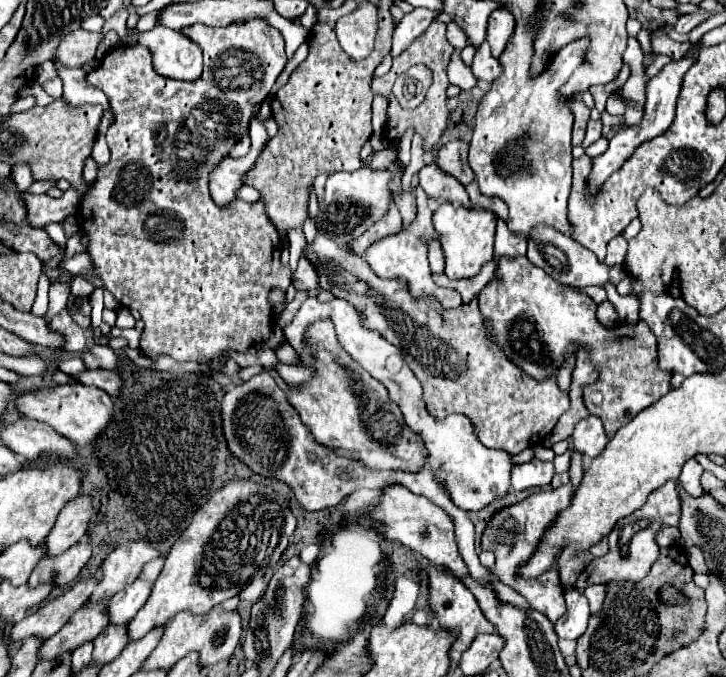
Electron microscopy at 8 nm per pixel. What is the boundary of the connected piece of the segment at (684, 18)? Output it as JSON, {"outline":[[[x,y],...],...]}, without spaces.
{"outline":[[[685,13],[685,15],[679,15],[677,23],[675,23],[675,31],[687,33],[693,27],[697,27],[701,21],[705,21],[707,17],[709,17],[709,13]]]}

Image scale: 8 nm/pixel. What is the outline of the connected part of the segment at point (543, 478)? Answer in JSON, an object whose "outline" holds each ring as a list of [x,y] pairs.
{"outline":[[[529,461],[523,465],[515,465],[511,469],[511,487],[515,491],[523,491],[527,487],[543,487],[549,485],[555,475],[553,461]]]}

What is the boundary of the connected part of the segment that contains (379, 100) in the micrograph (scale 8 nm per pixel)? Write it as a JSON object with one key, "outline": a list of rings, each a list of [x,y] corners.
{"outline":[[[376,95],[372,102],[372,128],[374,136],[381,136],[386,123],[388,101],[381,95]]]}

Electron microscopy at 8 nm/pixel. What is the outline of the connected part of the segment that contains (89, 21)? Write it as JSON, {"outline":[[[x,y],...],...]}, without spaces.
{"outline":[[[99,15],[87,17],[87,19],[83,19],[83,21],[81,21],[81,28],[91,32],[100,32],[104,22],[105,19]]]}

